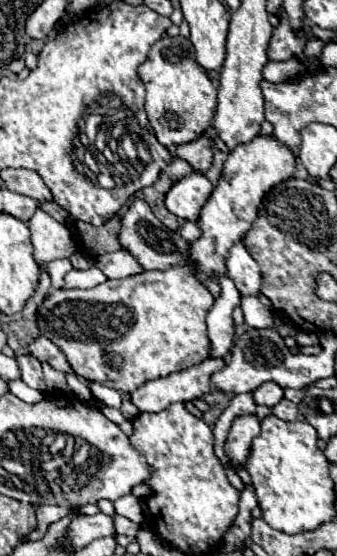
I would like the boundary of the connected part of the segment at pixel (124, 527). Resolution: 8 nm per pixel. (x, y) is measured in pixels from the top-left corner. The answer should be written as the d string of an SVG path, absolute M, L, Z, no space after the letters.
M113 515L113 521L115 521L115 533L117 535L129 535L129 537L135 537L137 531L139 531L139 525L135 525L133 521L121 517L121 515Z

